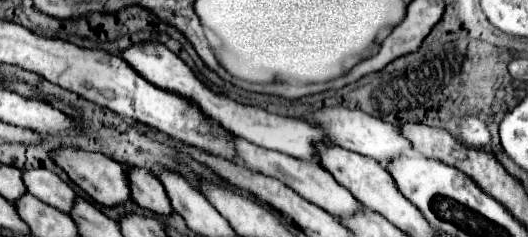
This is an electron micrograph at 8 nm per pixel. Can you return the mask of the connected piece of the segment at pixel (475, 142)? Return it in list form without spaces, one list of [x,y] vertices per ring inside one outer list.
[[[465,116],[461,120],[459,140],[467,146],[473,146],[473,148],[485,148],[491,140],[491,134],[489,134],[487,126],[481,120],[477,120],[473,116]]]

